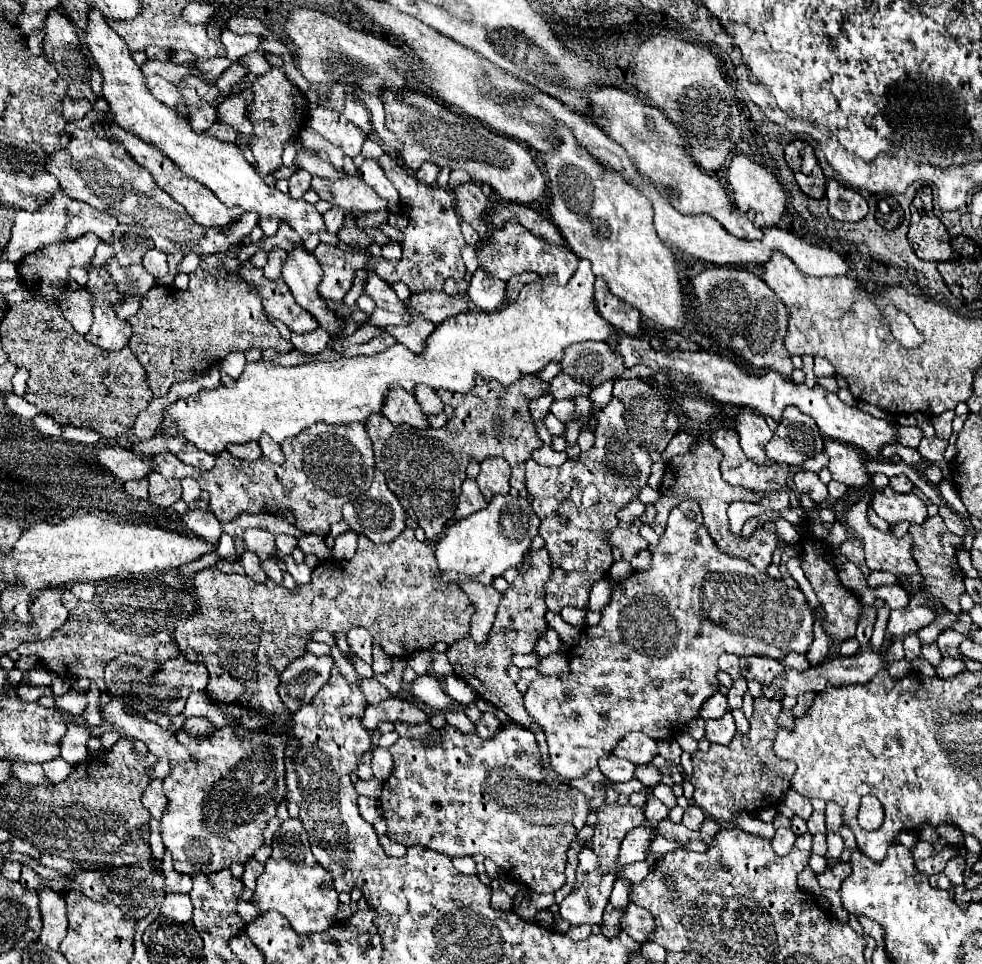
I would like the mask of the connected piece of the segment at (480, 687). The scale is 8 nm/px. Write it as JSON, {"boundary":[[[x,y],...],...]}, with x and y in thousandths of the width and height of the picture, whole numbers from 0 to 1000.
{"boundary":[[[550,568],[546,573],[540,573],[540,579],[536,581],[536,585],[538,585],[538,591],[534,595],[530,595],[525,600],[525,604],[521,604],[519,610],[511,616],[511,622],[509,622],[509,629],[505,635],[505,643],[501,647],[497,664],[493,668],[485,668],[479,660],[475,660],[470,664],[464,664],[454,674],[454,680],[462,693],[462,699],[468,701],[475,710],[479,710],[491,726],[503,730],[507,737],[515,739],[519,743],[519,747],[523,747],[525,751],[532,751],[534,755],[544,759],[548,778],[550,778],[552,786],[556,788],[554,759],[548,755],[548,751],[544,751],[544,747],[540,747],[540,741],[536,739],[534,728],[532,728],[532,720],[527,718],[525,710],[515,701],[515,693],[521,689],[521,680],[540,678],[544,674],[548,660],[556,654],[554,606],[556,606],[556,600],[560,600],[560,577],[554,568]]]}

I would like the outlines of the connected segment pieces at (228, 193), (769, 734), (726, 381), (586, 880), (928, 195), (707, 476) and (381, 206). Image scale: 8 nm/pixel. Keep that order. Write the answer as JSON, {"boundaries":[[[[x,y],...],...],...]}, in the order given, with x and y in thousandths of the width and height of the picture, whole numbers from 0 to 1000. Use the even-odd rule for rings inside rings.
{"boundaries":[[[[98,8],[90,12],[86,44],[106,81],[104,100],[112,108],[112,114],[120,131],[124,131],[130,137],[138,137],[138,141],[143,141],[145,145],[161,151],[169,162],[173,162],[173,166],[177,166],[177,170],[181,170],[181,174],[185,174],[185,178],[210,191],[220,201],[220,205],[226,207],[226,212],[246,214],[251,220],[261,218],[265,226],[279,222],[283,228],[289,228],[295,237],[299,237],[308,245],[310,257],[314,261],[318,261],[326,253],[324,241],[330,239],[332,234],[324,218],[318,212],[314,212],[310,205],[299,207],[295,201],[287,201],[285,197],[273,193],[263,183],[263,178],[253,170],[253,166],[248,164],[246,156],[240,149],[224,147],[220,143],[210,141],[208,137],[200,139],[189,122],[181,120],[175,112],[161,108],[161,104],[153,100],[149,91],[149,81],[143,75],[141,66],[136,64],[128,44],[110,27],[104,12]]],[[[772,722],[768,724],[768,747],[764,747],[764,757],[762,761],[749,761],[745,766],[743,772],[733,774],[733,772],[725,772],[721,780],[713,780],[709,778],[705,782],[705,793],[707,793],[707,801],[705,801],[705,815],[707,815],[707,832],[723,846],[727,849],[733,857],[745,857],[747,853],[747,844],[752,842],[762,842],[762,844],[770,844],[774,840],[792,836],[798,830],[798,822],[804,817],[804,807],[809,803],[811,793],[807,788],[796,788],[788,782],[788,766],[790,766],[790,745],[794,741],[794,726],[790,724],[780,724],[780,722]]],[[[656,342],[654,351],[644,351],[644,349],[633,349],[631,355],[627,357],[627,363],[633,367],[635,378],[648,380],[656,378],[664,384],[684,384],[684,386],[695,386],[703,390],[707,398],[713,398],[709,402],[711,409],[725,409],[735,419],[747,419],[747,421],[760,421],[772,425],[776,432],[784,432],[786,436],[794,438],[796,436],[796,425],[802,421],[811,421],[815,427],[823,429],[833,444],[847,456],[853,456],[864,463],[872,463],[880,467],[882,473],[886,475],[896,475],[896,465],[902,459],[912,459],[912,440],[894,436],[882,427],[876,427],[872,421],[862,421],[849,407],[839,405],[837,400],[823,402],[821,398],[811,398],[796,388],[782,384],[778,388],[772,386],[762,386],[756,380],[749,380],[743,371],[723,367],[723,365],[695,365],[695,363],[684,363],[684,365],[666,365],[662,361],[662,346],[670,346],[668,342]]],[[[601,880],[591,884],[591,894],[587,900],[587,921],[570,938],[570,948],[582,961],[591,959],[613,959],[613,948],[619,938],[623,915],[627,905],[613,909],[609,905],[609,894]]],[[[937,195],[927,212],[929,228],[925,239],[925,251],[931,263],[945,272],[965,272],[971,270],[971,259],[967,255],[967,243],[949,218],[949,197]]],[[[711,456],[701,471],[695,473],[686,473],[682,475],[682,479],[678,481],[678,490],[672,502],[672,517],[668,519],[668,539],[664,541],[666,552],[672,556],[678,548],[678,535],[682,533],[682,529],[686,525],[690,525],[695,519],[711,519],[715,531],[717,531],[717,546],[721,548],[723,556],[727,558],[727,562],[735,568],[735,573],[743,575],[743,577],[758,577],[758,581],[764,581],[764,585],[768,585],[772,591],[780,591],[786,583],[786,573],[792,568],[792,560],[790,554],[784,554],[780,550],[776,550],[774,546],[764,554],[764,558],[756,558],[756,556],[747,556],[743,552],[743,541],[741,541],[741,525],[745,521],[774,521],[774,512],[768,510],[760,510],[760,506],[745,506],[743,502],[739,502],[733,494],[733,479],[735,479],[735,469],[723,459],[723,456]]],[[[320,183],[318,195],[324,199],[328,207],[342,212],[350,218],[365,218],[365,220],[395,218],[393,207],[385,203],[369,185],[352,183],[348,187],[336,187]]]]}

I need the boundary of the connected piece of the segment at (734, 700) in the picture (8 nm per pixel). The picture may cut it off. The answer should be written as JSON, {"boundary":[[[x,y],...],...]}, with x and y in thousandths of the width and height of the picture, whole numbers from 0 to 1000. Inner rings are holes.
{"boundary":[[[754,703],[754,705],[749,705],[749,707],[745,710],[745,714],[741,716],[741,722],[739,722],[743,737],[756,734],[756,722],[758,722],[758,718],[760,718],[760,705]]]}

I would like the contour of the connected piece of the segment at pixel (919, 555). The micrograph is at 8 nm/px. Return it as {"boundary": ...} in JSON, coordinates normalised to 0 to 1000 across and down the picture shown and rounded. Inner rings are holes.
{"boundary":[[[953,533],[949,537],[943,537],[941,544],[927,544],[925,554],[929,554],[931,558],[931,566],[929,566],[929,579],[935,585],[935,591],[941,600],[939,610],[947,616],[951,616],[967,635],[978,637],[978,618],[984,614],[982,612],[982,593],[978,591],[976,583],[974,583],[974,566],[980,562],[976,560],[976,556],[971,556],[961,539]]]}

